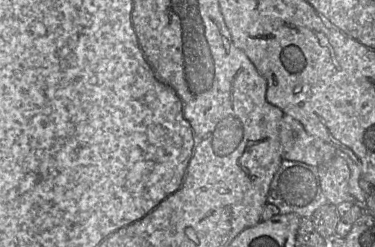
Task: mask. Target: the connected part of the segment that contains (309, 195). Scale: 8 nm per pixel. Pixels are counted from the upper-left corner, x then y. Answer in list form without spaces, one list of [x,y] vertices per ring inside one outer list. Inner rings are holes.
[[[282,159],[270,183],[266,204],[276,206],[280,214],[294,213],[299,217],[310,217],[317,208],[328,204],[319,188],[316,167]]]

